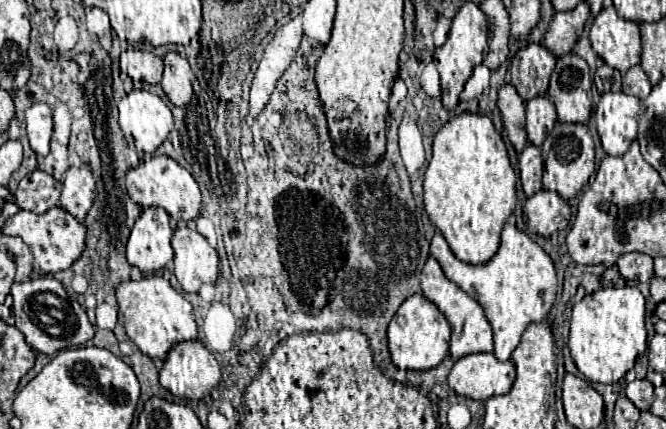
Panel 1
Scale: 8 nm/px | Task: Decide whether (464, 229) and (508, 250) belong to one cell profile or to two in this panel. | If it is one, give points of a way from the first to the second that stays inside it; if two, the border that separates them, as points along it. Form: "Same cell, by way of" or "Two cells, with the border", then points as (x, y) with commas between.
Two cells, with the border (437, 230), (443, 234), (457, 259), (465, 263), (478, 265), (486, 263), (495, 255), (500, 245), (500, 236), (504, 224), (508, 222)

